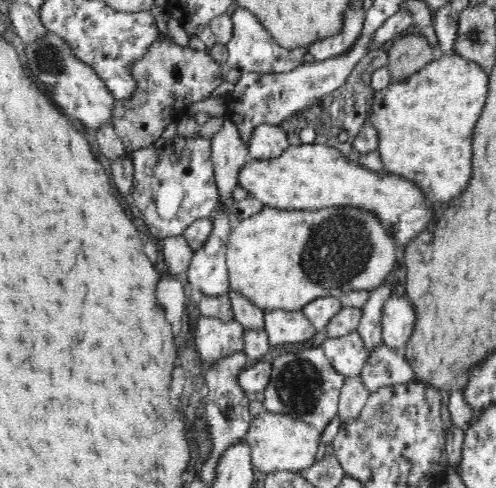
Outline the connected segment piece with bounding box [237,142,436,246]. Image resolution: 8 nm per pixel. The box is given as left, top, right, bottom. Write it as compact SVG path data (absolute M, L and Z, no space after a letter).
M316 143L290 145L281 155L271 159L252 159L245 162L238 171L239 186L245 188L250 196L258 199L266 207L279 207L284 210L320 210L321 207L355 206L374 211L382 222L390 228L396 245L406 246L417 237L425 226L434 219L434 205L425 200L424 193L413 182L392 174L380 174L366 169L358 161L349 161L342 152L334 146L319 145Z

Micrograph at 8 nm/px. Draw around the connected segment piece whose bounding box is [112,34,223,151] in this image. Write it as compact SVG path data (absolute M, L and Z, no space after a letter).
M164 36L154 40L144 56L129 65L129 72L137 83L132 95L113 101L112 124L128 151L152 145L172 118L186 116L186 108L199 100L206 100L223 81L221 63L204 50L190 50Z

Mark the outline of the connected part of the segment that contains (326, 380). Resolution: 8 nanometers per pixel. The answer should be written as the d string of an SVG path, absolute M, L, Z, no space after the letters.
M321 345L298 352L287 352L271 362L271 377L263 390L264 409L288 415L316 427L321 433L337 413L344 377L332 367Z

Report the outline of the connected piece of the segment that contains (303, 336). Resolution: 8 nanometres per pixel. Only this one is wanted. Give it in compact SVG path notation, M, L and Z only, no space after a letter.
M302 310L264 311L264 329L273 347L284 344L304 342L317 332L315 326L306 318Z

